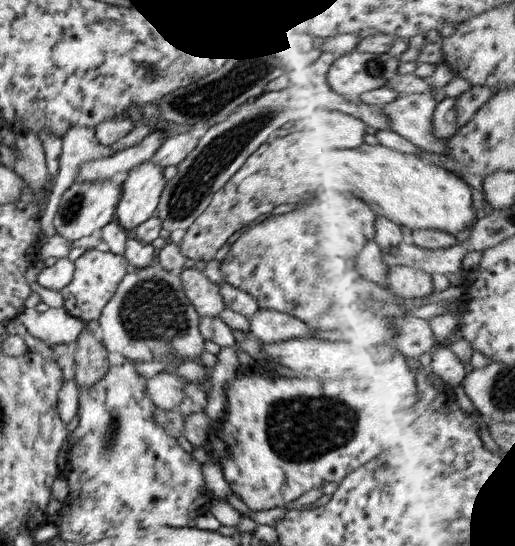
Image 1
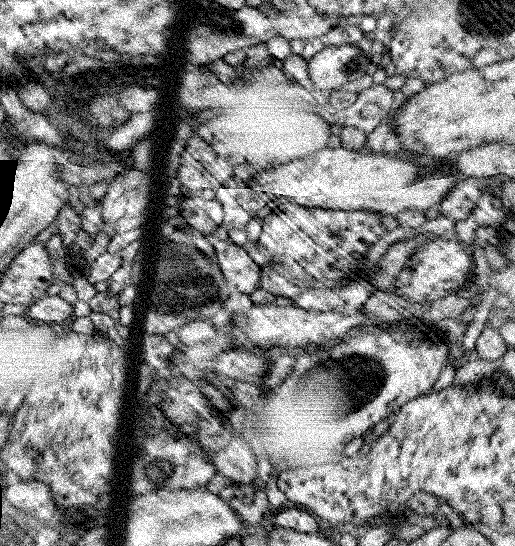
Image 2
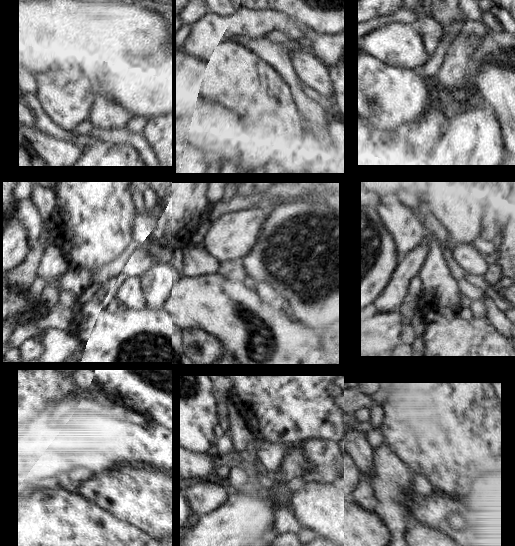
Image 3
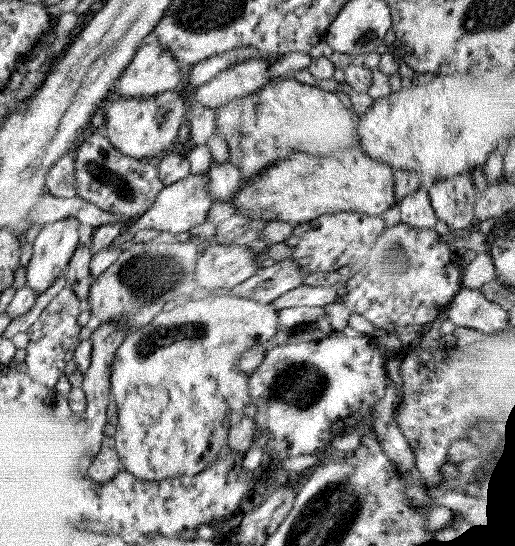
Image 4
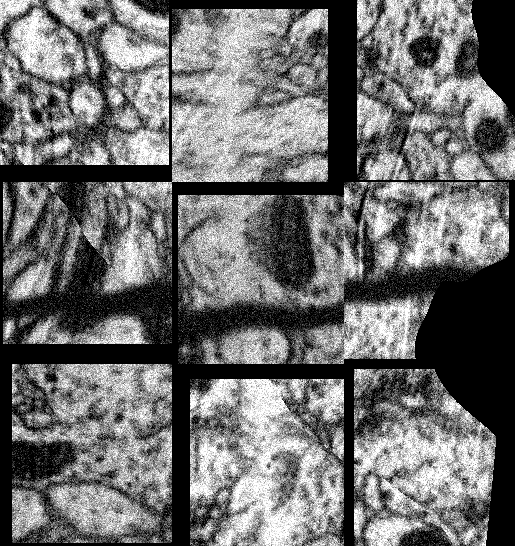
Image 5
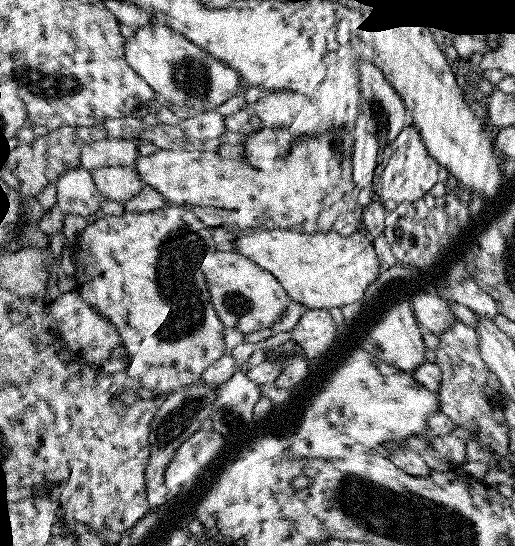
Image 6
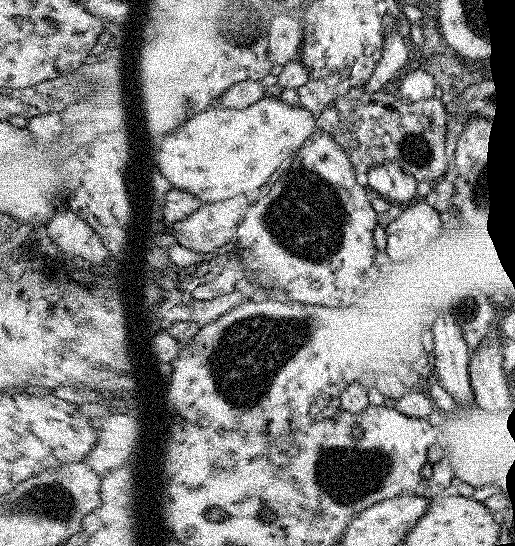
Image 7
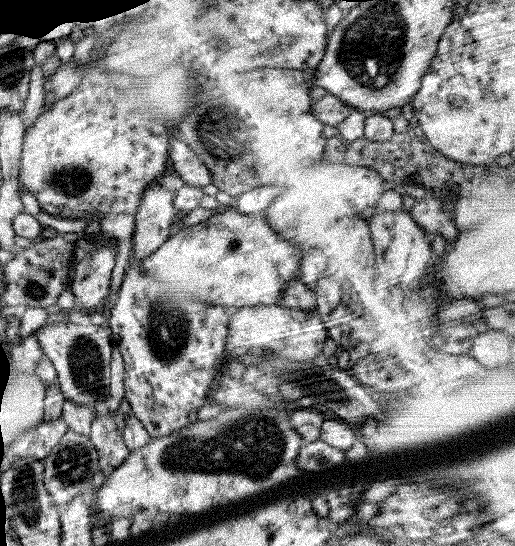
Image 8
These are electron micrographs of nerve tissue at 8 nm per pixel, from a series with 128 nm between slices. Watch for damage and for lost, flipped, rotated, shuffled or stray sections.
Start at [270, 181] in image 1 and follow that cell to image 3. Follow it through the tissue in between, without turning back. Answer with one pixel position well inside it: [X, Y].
[232, 74]

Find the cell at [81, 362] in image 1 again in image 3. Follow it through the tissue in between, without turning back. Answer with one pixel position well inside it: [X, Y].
[408, 267]

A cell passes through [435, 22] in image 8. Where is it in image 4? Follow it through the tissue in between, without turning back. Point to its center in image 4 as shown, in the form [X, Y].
[361, 23]

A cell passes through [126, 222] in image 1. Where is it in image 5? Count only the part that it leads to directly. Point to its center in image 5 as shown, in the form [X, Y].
[48, 51]

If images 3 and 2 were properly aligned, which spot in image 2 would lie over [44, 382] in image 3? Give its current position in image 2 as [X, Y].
[453, 433]

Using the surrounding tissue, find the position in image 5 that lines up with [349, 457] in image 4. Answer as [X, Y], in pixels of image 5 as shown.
[289, 444]

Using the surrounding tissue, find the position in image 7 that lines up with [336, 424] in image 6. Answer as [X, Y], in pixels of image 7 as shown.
[302, 397]

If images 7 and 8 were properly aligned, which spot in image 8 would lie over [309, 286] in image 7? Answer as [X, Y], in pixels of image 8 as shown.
[190, 407]

